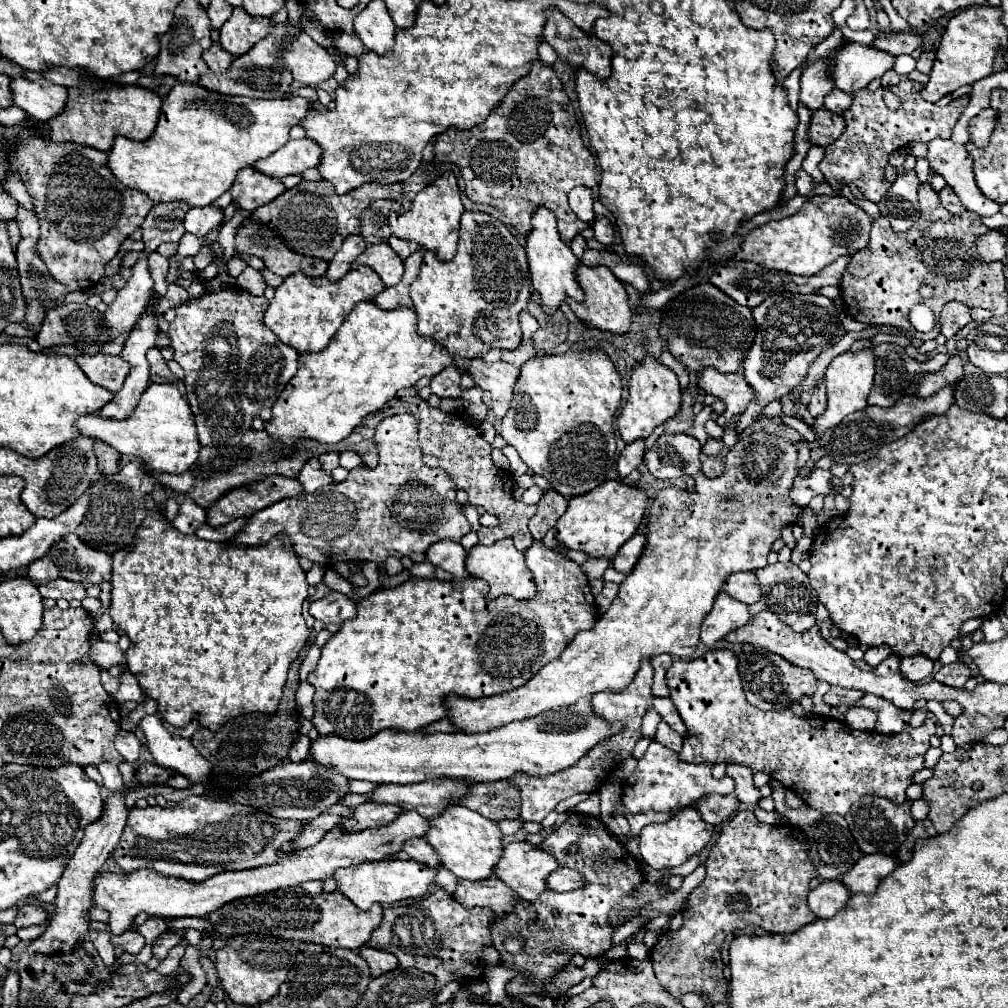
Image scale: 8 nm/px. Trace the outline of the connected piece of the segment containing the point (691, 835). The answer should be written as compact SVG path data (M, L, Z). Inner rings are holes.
M684 808L682 812L678 812L672 820L664 822L664 824L648 824L642 828L640 854L642 854L644 862L656 870L674 868L674 866L684 864L688 858L698 856L706 848L706 844L710 842L714 832L716 832L716 828L712 824L704 822L696 808Z

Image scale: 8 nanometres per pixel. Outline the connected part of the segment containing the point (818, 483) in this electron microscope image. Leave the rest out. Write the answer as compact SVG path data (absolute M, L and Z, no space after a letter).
M814 468L812 474L808 476L798 476L794 480L794 486L792 486L792 500L800 506L806 506L810 504L810 500L818 494L826 496L834 490L834 484L832 484L832 474L830 470L824 470L824 468Z

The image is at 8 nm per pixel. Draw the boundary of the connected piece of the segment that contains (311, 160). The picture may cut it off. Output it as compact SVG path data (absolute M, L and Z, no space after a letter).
M300 138L290 140L282 148L278 148L272 156L258 160L254 166L272 178L284 178L290 174L302 174L308 168L316 168L320 164L320 146L314 140Z

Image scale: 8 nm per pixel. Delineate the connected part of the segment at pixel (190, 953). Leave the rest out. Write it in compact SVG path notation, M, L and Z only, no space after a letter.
M204 936L200 940L200 946L188 946L184 956L182 956L182 968L188 972L188 976L192 978L178 994L178 1002L180 1004L188 1004L196 994L202 992L202 988L206 986L206 972L200 964L200 958L202 956L208 956L210 954L210 946L212 946L212 938L210 936Z

